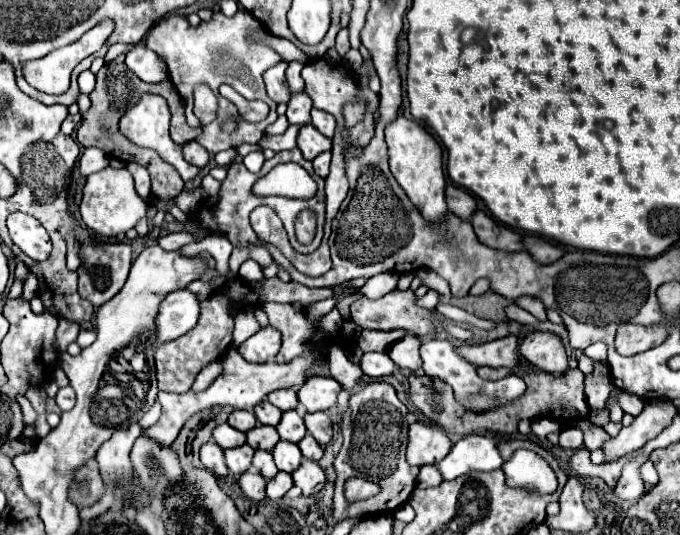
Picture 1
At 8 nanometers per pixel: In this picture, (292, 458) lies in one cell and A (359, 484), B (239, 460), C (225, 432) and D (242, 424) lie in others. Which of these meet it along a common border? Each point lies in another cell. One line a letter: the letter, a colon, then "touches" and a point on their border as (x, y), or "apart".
A: apart
B: apart
C: apart
D: apart

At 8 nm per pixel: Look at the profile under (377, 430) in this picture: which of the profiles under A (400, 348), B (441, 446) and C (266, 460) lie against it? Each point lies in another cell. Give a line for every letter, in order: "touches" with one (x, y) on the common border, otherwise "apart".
A: apart
B: touches (405, 450)
C: apart

